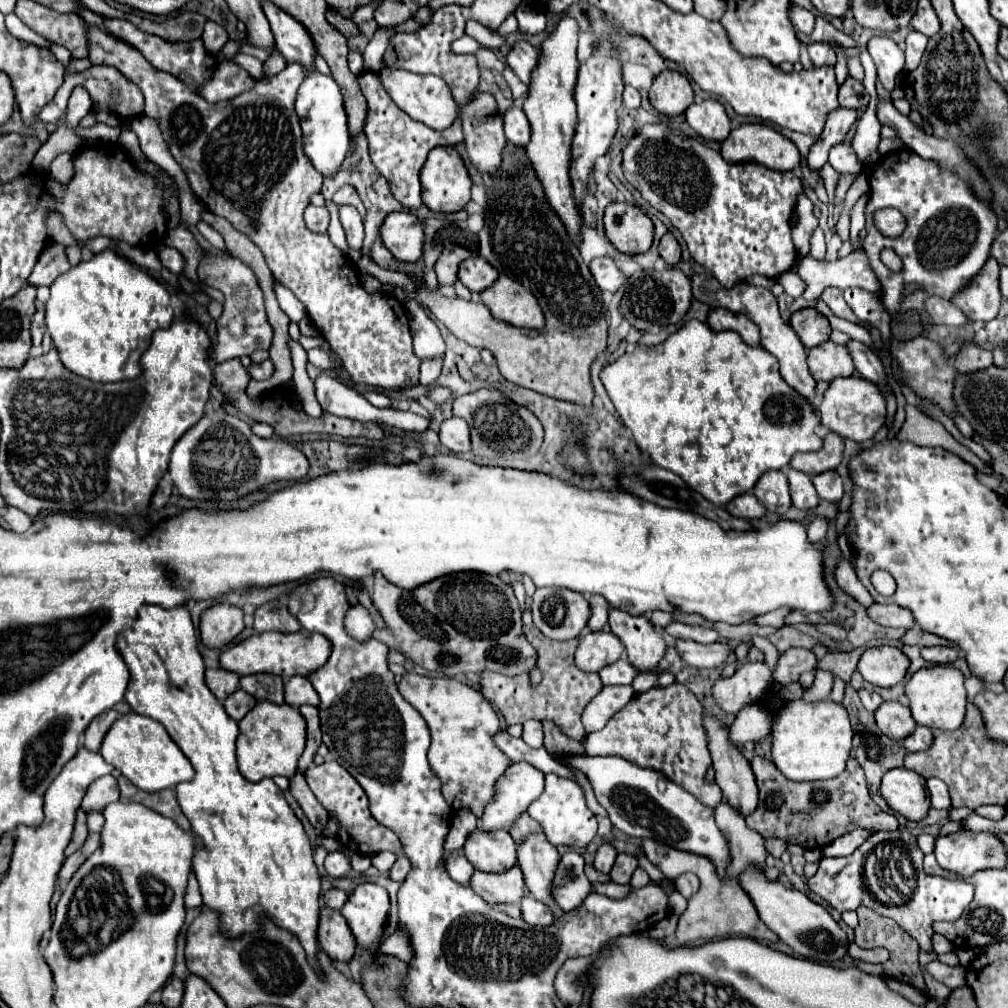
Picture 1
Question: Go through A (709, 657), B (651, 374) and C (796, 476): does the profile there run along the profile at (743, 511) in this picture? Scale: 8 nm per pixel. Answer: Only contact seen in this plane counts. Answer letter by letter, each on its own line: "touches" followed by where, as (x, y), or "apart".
A: apart
B: touches (737, 496)
C: apart

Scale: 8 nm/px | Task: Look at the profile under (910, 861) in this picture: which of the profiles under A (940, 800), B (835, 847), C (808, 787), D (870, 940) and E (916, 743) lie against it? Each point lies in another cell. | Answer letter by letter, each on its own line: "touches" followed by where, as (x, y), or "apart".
A: apart
B: touches (848, 854)
C: touches (885, 830)
D: touches (893, 920)
E: apart

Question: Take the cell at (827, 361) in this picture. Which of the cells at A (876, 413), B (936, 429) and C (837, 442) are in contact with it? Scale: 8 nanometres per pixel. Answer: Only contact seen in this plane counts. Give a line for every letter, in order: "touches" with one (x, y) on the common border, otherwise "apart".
A: touches (842, 376)
B: apart
C: apart

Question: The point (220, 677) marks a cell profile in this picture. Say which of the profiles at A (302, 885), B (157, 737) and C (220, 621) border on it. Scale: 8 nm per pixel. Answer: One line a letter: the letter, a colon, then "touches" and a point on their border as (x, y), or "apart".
A: touches (209, 688)
B: apart
C: apart

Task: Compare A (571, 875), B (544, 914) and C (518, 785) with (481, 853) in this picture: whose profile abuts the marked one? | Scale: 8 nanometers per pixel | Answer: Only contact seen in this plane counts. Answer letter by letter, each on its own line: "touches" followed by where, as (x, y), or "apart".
A: apart
B: apart
C: touches (493, 830)

